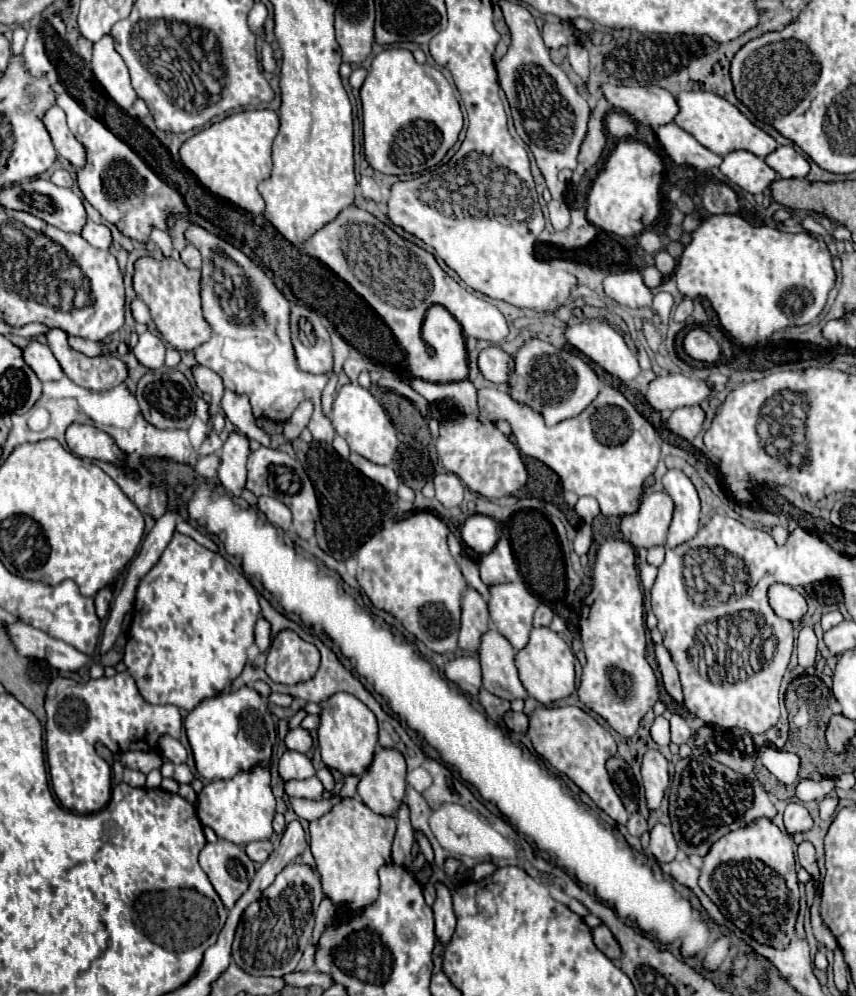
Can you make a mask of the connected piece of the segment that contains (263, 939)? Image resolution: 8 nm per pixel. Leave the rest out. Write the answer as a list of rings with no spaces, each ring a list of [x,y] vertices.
[[[287,864],[275,878],[275,882],[263,892],[259,900],[259,912],[249,914],[247,908],[237,926],[233,942],[233,962],[251,976],[285,976],[295,970],[303,950],[311,940],[315,926],[315,914],[323,898],[321,876],[307,864]]]

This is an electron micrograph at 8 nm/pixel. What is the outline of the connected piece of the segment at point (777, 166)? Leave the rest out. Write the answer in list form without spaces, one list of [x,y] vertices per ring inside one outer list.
[[[779,146],[765,158],[765,162],[777,172],[779,178],[807,178],[811,172],[809,160],[801,156],[793,146]]]

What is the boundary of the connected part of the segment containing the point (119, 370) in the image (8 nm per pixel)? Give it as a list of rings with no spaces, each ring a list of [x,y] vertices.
[[[51,328],[45,336],[63,372],[75,384],[93,392],[103,392],[103,390],[115,388],[127,378],[127,366],[117,356],[89,358],[85,354],[79,354],[69,348],[67,334],[59,328]]]

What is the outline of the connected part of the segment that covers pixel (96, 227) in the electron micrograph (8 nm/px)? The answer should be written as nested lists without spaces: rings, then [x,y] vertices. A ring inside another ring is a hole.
[[[91,220],[85,224],[81,236],[83,236],[91,246],[101,248],[101,250],[109,250],[109,246],[113,244],[111,230],[109,230],[105,224],[97,224],[97,222],[91,222]]]

